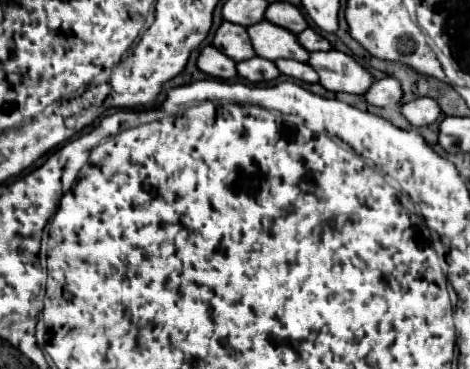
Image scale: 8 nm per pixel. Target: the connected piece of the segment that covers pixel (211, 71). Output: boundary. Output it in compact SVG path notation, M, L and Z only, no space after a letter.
M203 47L199 57L197 57L197 67L205 75L213 79L233 79L237 77L235 71L235 61L227 59L221 51L215 51L215 47Z

